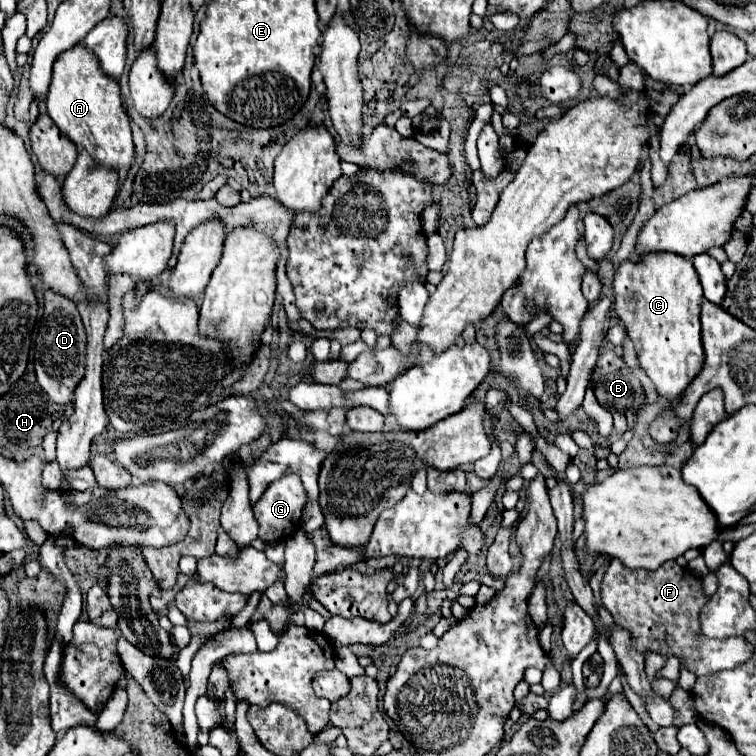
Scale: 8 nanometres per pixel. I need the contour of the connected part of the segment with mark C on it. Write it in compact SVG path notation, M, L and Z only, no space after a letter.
M663 253L663 257L647 257L639 263L623 261L613 279L613 297L613 311L627 325L641 369L653 381L657 393L669 405L677 405L705 363L699 321L703 289L691 259Z

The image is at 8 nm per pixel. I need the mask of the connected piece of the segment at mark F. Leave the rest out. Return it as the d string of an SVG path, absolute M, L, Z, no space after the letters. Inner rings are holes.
M611 559L609 567L603 575L603 581L601 581L601 601L611 611L615 623L631 631L633 645L635 645L635 649L639 649L639 653L649 649L649 651L659 651L665 657L677 655L679 659L687 661L689 671L693 671L695 675L709 675L709 673L715 673L721 669L733 669L741 661L751 657L753 645L747 643L743 637L731 637L727 641L701 637L701 643L699 645L695 643L695 637L701 633L699 611L707 603L707 597L701 593L701 579L695 577L693 573L689 573L687 569L679 567L675 561L667 561L659 569L649 571L649 569L627 569L619 559Z

